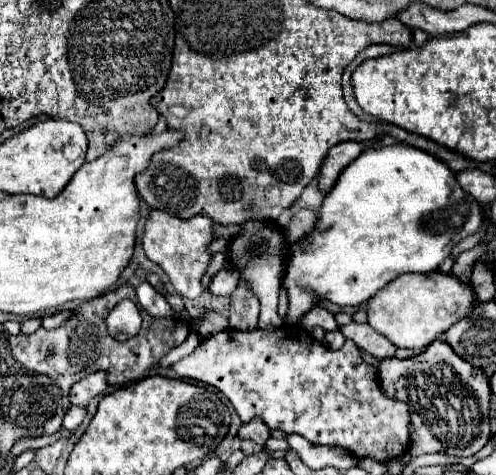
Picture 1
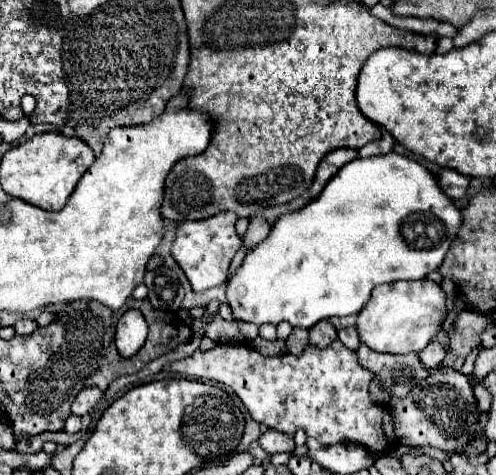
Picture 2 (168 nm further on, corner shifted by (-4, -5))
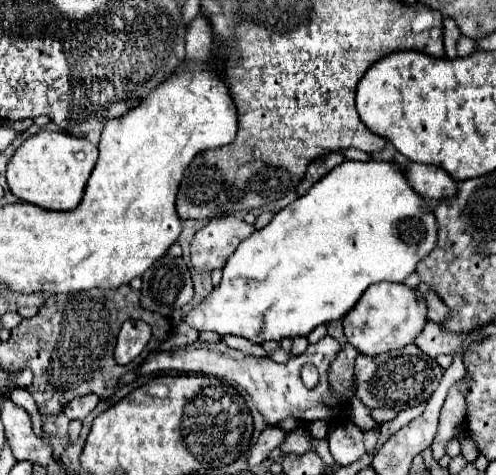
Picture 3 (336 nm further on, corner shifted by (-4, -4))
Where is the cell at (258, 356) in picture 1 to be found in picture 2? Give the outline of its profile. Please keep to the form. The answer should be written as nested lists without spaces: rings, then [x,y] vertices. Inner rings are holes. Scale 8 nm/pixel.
[[[339,340],[327,348],[307,346],[301,356],[263,356],[247,344],[217,344],[207,352],[195,350],[191,356],[167,364],[163,370],[191,378],[209,378],[231,386],[247,406],[251,418],[271,430],[295,434],[297,428],[303,428],[307,436],[323,444],[351,440],[363,444],[371,452],[375,452],[375,446],[391,448],[397,444],[391,412],[369,398],[373,374],[361,368],[357,354]]]

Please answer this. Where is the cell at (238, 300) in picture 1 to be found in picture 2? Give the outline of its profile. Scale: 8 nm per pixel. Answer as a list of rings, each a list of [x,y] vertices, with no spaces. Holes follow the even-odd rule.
[[[395,152],[355,158],[327,182],[317,200],[279,216],[269,236],[247,252],[243,264],[227,282],[227,304],[235,320],[257,326],[277,326],[285,320],[291,326],[311,328],[319,320],[357,314],[369,302],[375,286],[395,280],[421,280],[437,270],[459,226],[461,210],[453,206],[451,198],[437,186],[435,176],[419,162]]]

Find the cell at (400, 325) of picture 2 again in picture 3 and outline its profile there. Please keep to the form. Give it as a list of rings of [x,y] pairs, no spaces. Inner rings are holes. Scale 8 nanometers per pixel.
[[[379,283],[371,285],[371,289],[367,289],[367,293],[359,299],[359,305],[355,305],[355,309],[343,317],[343,329],[347,341],[359,353],[375,357],[413,343],[423,333],[427,321],[427,303],[421,293],[403,283]]]

